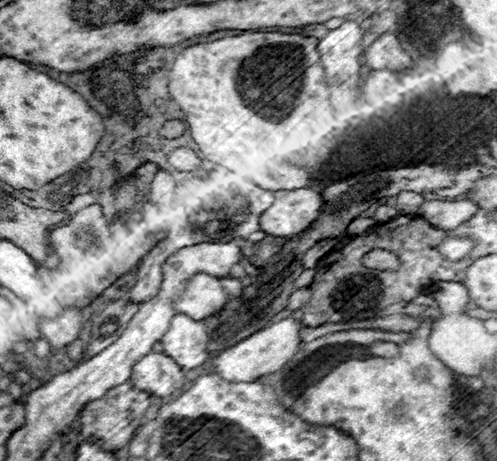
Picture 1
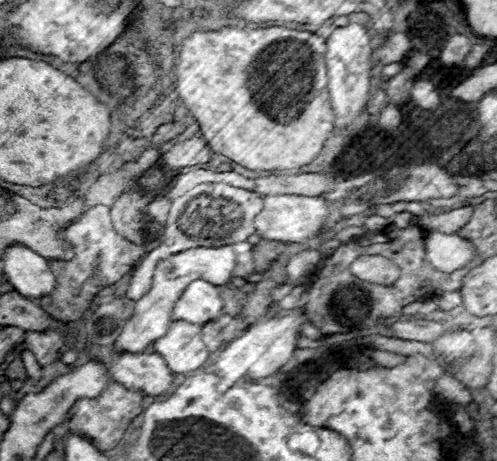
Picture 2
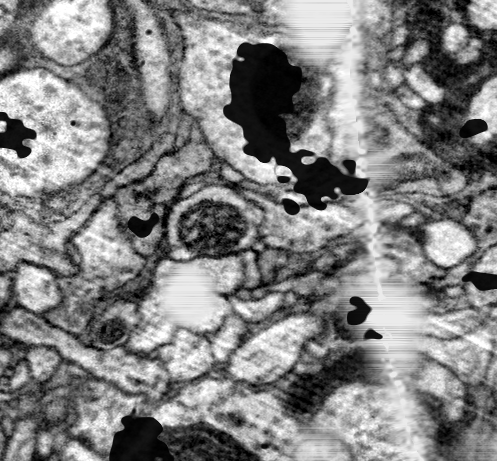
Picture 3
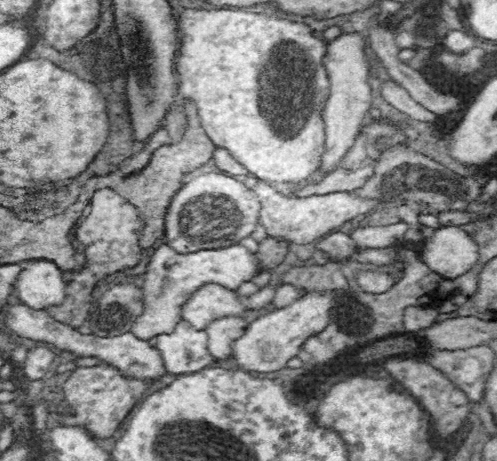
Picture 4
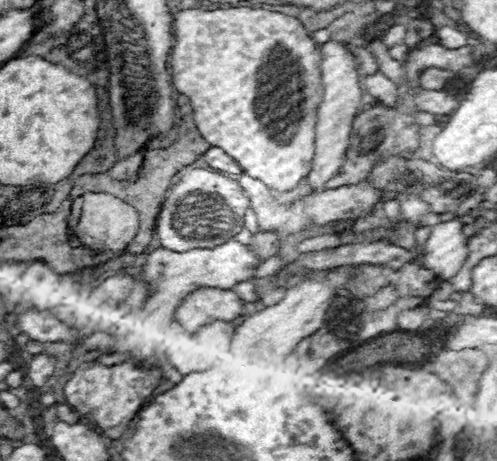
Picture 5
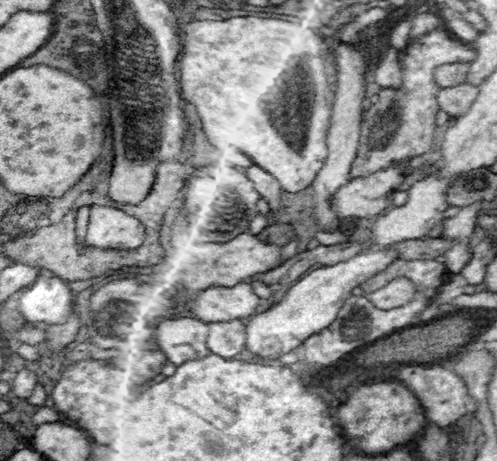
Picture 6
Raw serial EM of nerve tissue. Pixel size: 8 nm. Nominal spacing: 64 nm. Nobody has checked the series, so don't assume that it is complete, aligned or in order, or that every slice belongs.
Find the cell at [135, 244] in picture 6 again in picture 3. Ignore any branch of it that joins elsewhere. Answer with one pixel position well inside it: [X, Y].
[108, 260]

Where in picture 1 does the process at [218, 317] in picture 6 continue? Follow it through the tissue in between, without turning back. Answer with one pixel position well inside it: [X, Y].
[202, 296]

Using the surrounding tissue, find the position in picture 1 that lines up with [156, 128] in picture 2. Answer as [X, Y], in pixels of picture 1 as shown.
[148, 132]

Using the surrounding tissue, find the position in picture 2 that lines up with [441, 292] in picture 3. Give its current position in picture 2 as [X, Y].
[443, 301]

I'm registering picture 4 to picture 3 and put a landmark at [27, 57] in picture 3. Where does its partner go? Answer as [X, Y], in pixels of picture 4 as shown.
[26, 48]

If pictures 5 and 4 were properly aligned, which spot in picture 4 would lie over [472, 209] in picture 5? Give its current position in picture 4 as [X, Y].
[480, 211]

